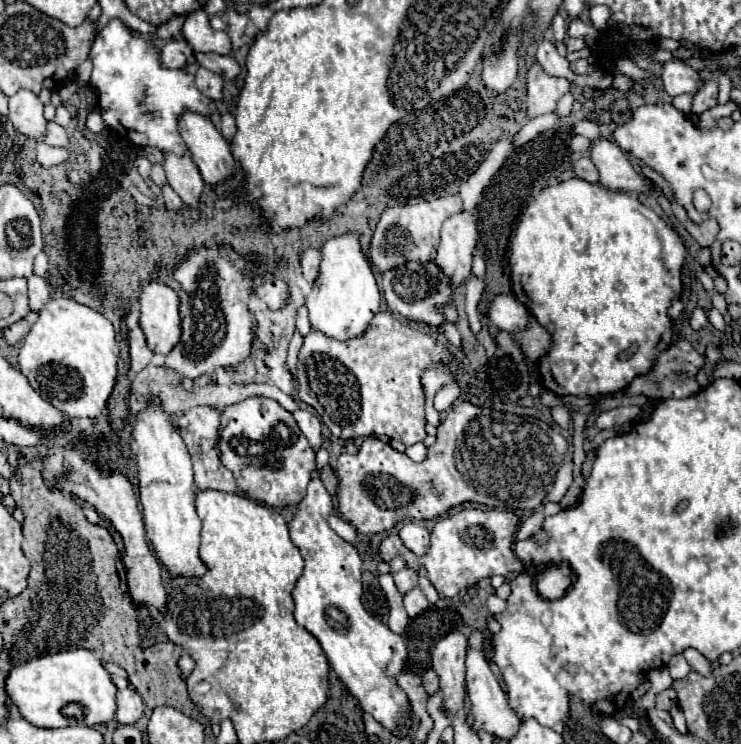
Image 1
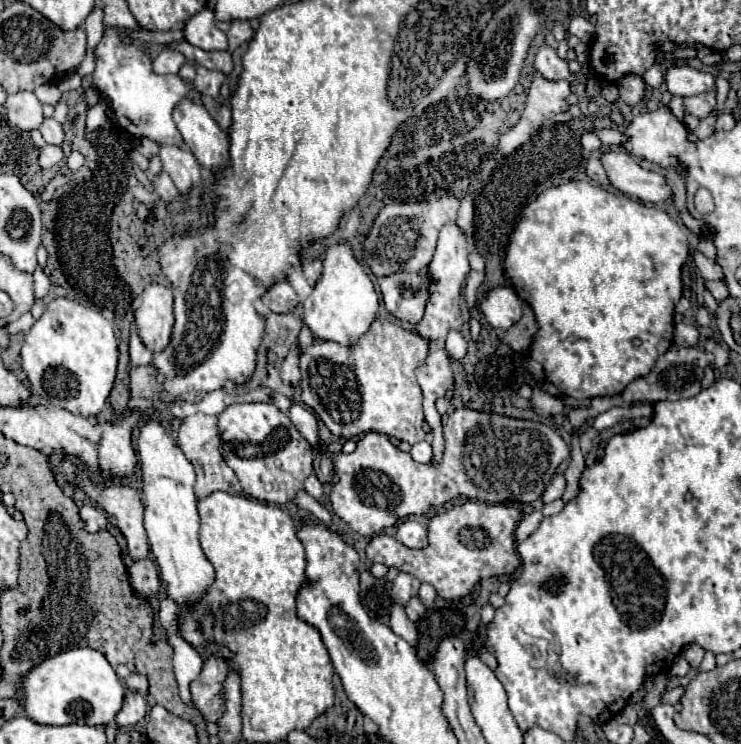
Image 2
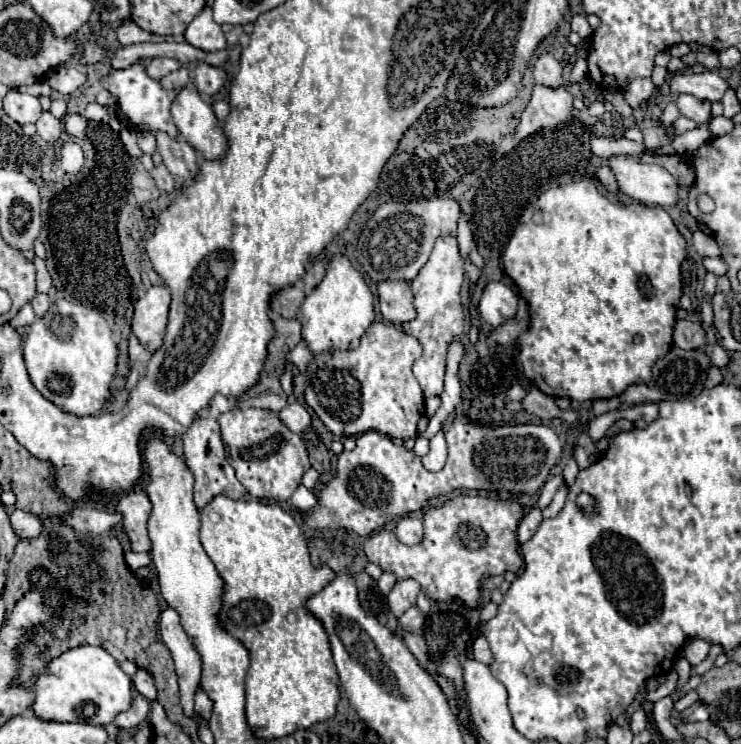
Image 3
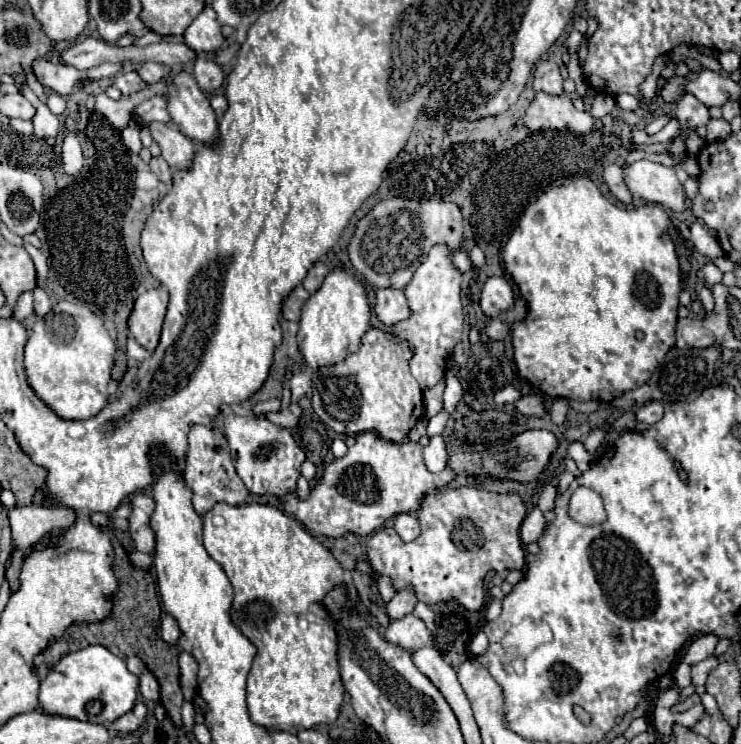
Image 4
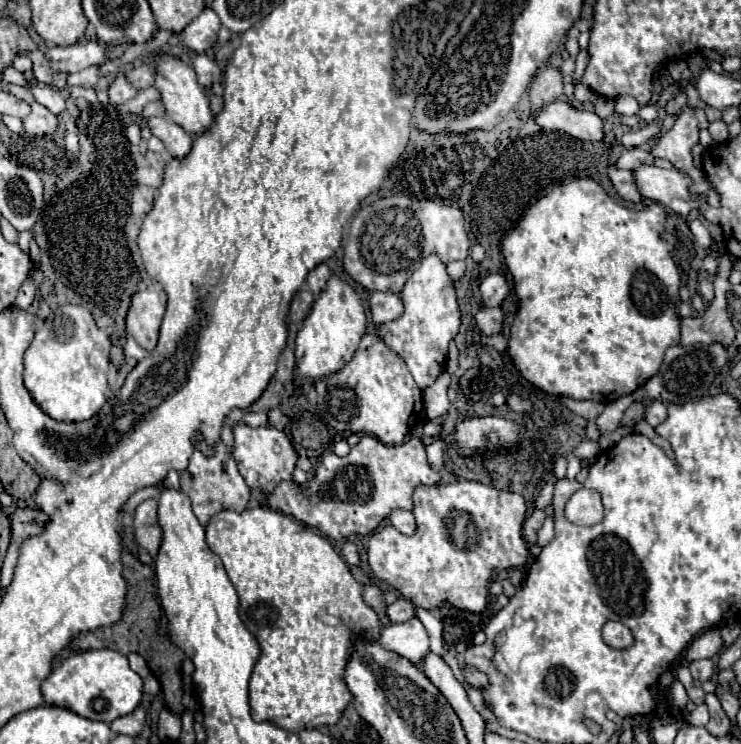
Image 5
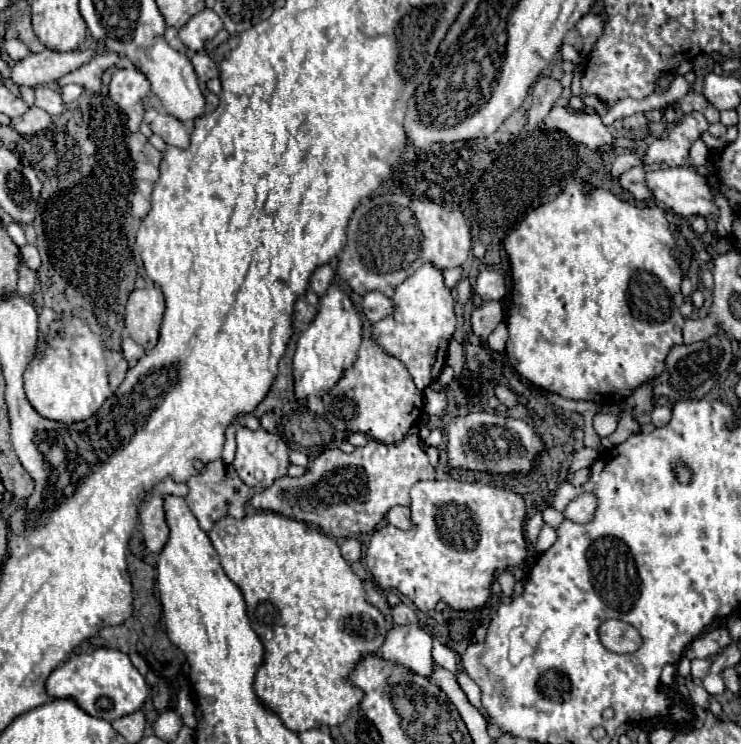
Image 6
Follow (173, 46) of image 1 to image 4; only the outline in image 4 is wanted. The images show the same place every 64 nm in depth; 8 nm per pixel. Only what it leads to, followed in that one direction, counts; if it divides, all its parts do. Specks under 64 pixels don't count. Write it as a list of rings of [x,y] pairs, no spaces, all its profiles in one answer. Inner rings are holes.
[[[144,62],[144,64],[138,68],[138,74],[140,74],[140,78],[142,78],[146,84],[156,84],[156,82],[162,80],[162,76],[168,74],[168,70],[172,70],[172,68],[166,66],[166,64]]]

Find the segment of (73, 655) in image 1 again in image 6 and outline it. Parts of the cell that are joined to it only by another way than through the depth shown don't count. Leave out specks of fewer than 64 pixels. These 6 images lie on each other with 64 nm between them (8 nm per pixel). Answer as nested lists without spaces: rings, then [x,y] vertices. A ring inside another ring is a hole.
[[[96,648],[94,652],[70,656],[64,666],[58,666],[50,674],[46,690],[54,698],[74,698],[90,716],[104,718],[108,722],[140,710],[148,698],[144,676],[134,668],[128,654],[112,648]]]

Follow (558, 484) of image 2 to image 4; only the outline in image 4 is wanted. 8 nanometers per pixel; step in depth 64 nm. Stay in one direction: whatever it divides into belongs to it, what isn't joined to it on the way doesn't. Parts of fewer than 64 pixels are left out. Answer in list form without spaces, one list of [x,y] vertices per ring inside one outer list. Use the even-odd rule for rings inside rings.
[[[546,484],[542,494],[540,494],[540,502],[538,502],[538,508],[542,512],[548,512],[554,508],[554,496],[556,496],[556,488],[552,484]]]

